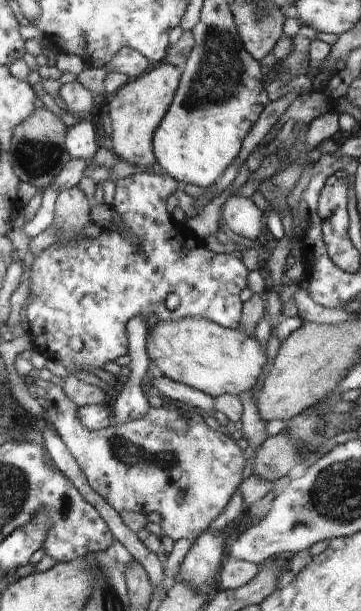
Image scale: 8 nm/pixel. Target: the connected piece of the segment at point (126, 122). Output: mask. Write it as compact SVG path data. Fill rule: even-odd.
M166 61L152 71L129 80L110 96L108 114L110 114L113 129L112 151L118 155L120 160L144 168L156 163L153 137L175 99L181 79L182 68Z

